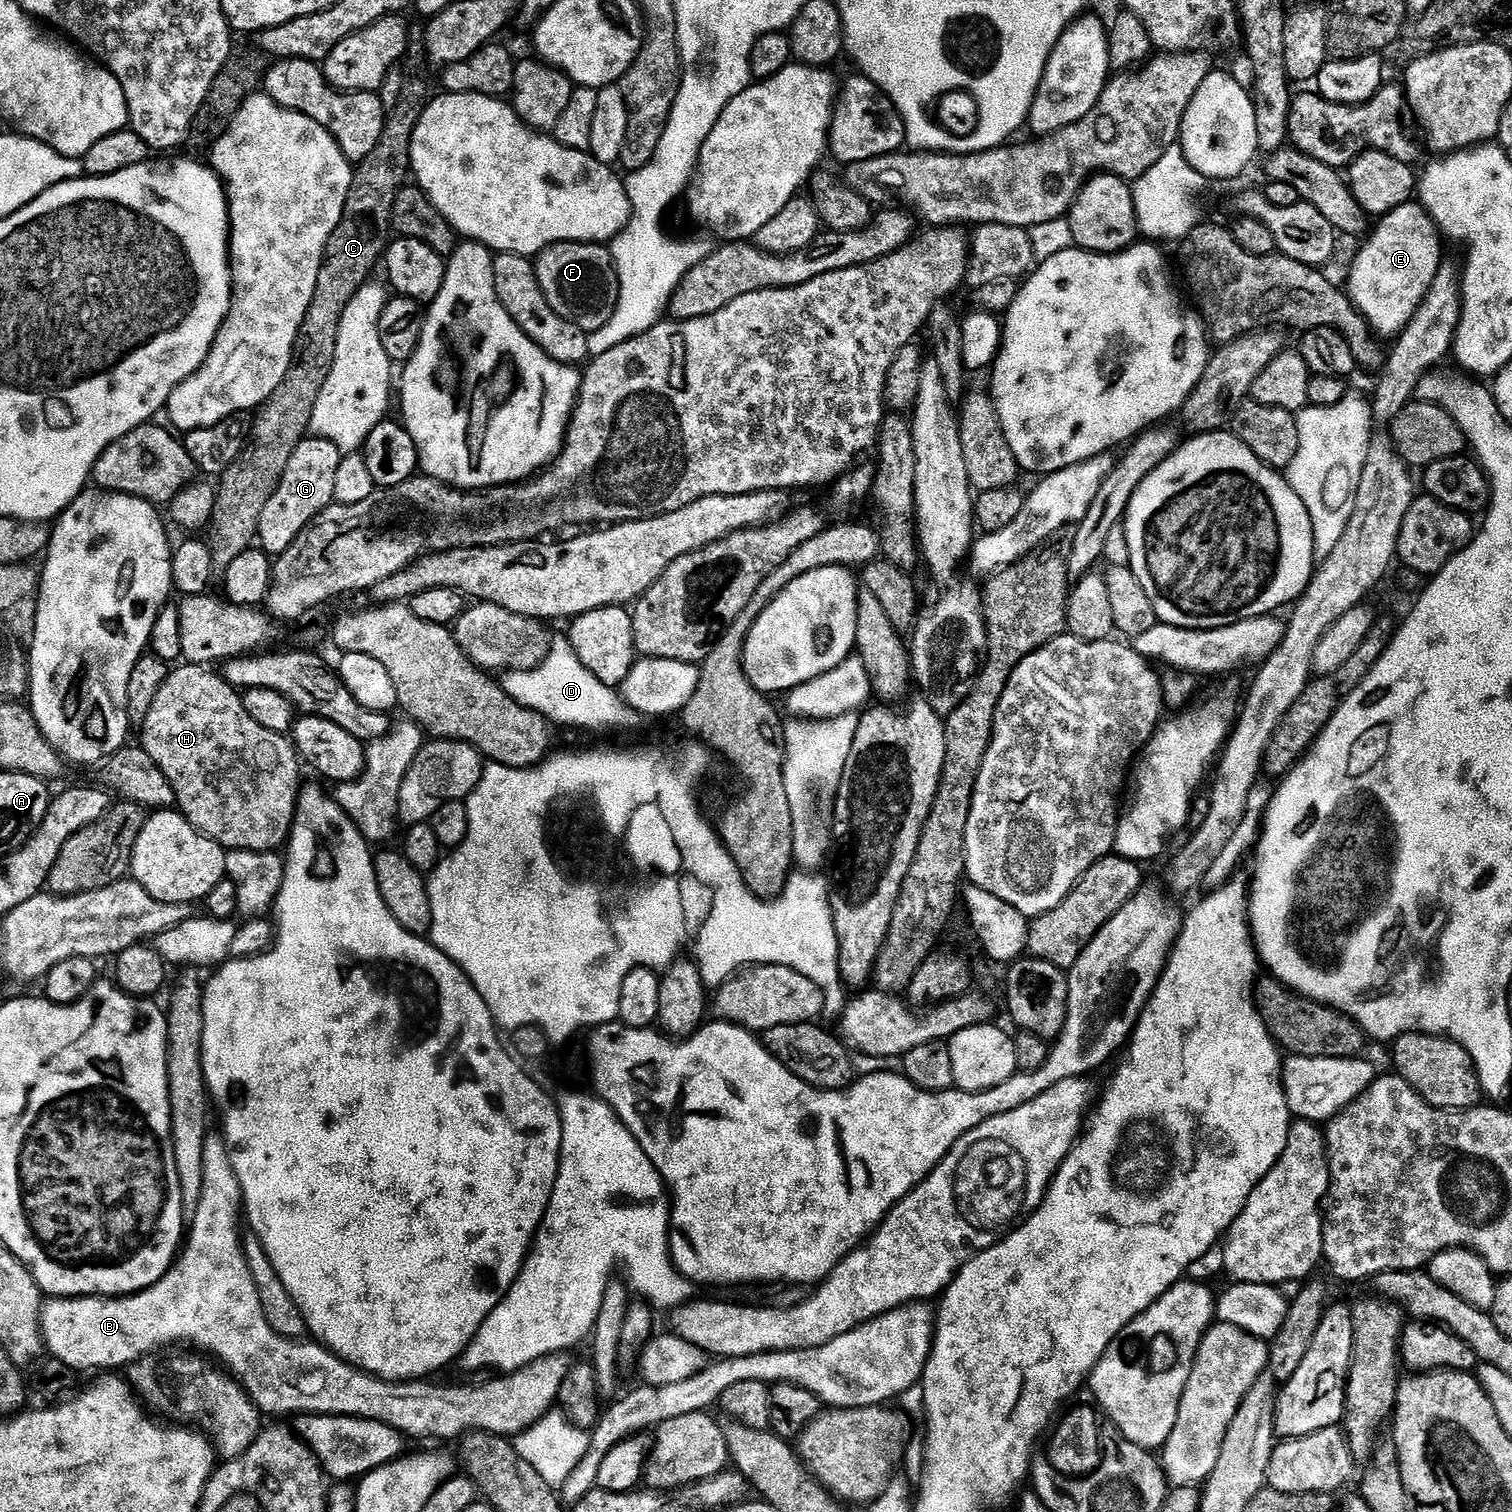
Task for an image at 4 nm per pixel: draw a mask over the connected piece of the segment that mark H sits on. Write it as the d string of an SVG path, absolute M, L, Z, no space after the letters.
M187 662L181 663L169 671L166 682L154 698L154 706L150 706L150 714L144 719L142 747L146 750L146 754L150 754L150 758L154 758L154 762L162 770L162 774L166 774L166 778L176 795L175 807L180 815L187 818L198 832L208 836L214 842L218 842L226 850L274 852L283 849L291 837L292 825L296 823L296 801L300 798L302 787L302 779L300 780L301 757L298 755L293 741L287 735L274 730L266 730L266 726L258 726L258 722L254 722L254 718L250 718L250 714L246 714L246 706L241 693L231 684L228 684L219 671L212 671L216 670L203 664L189 664Z

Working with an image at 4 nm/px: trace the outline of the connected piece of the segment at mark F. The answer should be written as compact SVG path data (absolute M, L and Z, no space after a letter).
M566 240L563 244L551 244L535 257L534 267L546 302L550 302L553 310L566 318L566 322L574 322L574 326L589 334L610 322L616 309L616 298L620 295L620 283L611 251L603 243Z

